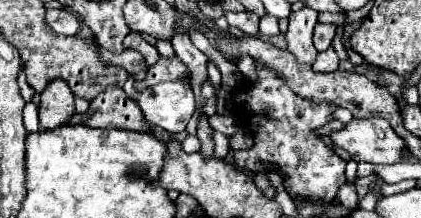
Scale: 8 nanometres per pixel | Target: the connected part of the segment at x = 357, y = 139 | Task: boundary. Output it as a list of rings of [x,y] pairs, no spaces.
[[[353,118],[341,130],[329,134],[335,146],[351,154],[355,162],[395,164],[401,160],[405,142],[383,118]]]

